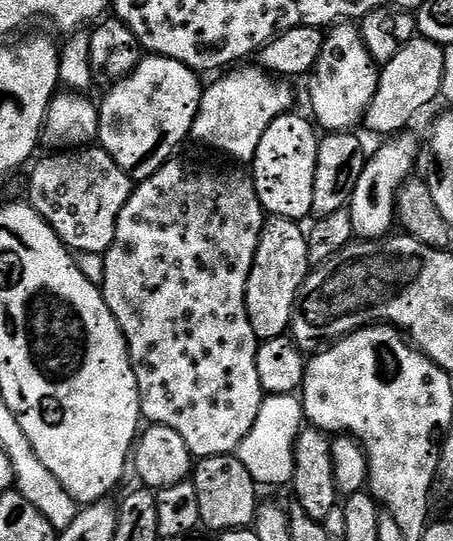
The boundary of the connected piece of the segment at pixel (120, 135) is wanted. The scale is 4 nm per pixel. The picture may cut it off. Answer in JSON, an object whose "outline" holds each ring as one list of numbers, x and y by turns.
{"outline":[[145,54,134,66,133,71,106,91,109,93,106,94,105,101,100,101,99,104,99,144,107,154,111,154,111,158,115,158,115,162,129,175,130,180,140,182,151,178,151,174,158,172,168,160,174,159,176,152,173,151,185,139,190,139,193,123,201,105,201,80,202,77,198,73,175,58]]}

